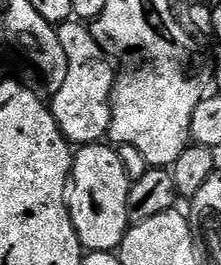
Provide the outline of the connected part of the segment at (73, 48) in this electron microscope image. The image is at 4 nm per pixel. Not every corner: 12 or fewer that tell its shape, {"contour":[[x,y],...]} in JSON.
{"contour":[[83,23],[55,32],[68,65],[50,99],[69,145],[112,121],[113,65]]}

